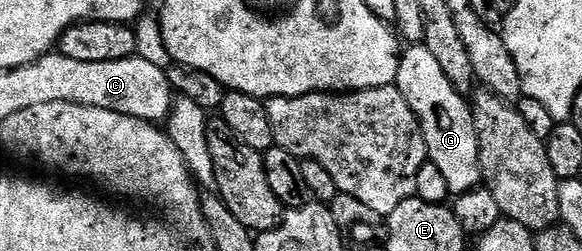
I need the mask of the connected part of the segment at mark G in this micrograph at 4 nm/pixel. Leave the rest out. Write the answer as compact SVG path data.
M410 44L401 51L398 59L398 91L408 100L408 108L422 124L426 141L427 159L440 168L451 195L457 196L477 190L483 185L482 169L478 159L478 141L474 116L469 101L452 88L448 76L444 76L439 62L428 52L424 44Z

